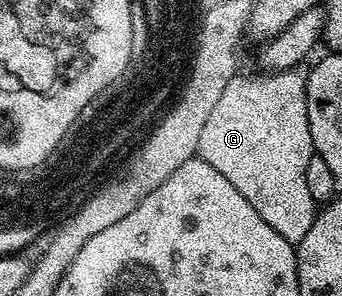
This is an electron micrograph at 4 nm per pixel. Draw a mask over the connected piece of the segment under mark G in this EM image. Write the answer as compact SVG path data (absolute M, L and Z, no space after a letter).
M301 68L266 71L263 77L242 77L235 75L224 87L224 95L220 95L220 103L212 107L212 115L208 115L208 123L204 123L204 131L200 131L200 143L197 156L204 163L216 167L252 208L260 214L260 219L272 227L279 235L284 235L291 243L296 243L312 231L312 223L316 216L316 203L308 191L308 179L304 179L304 171L308 171L310 158L315 156L312 135L308 127L308 107L306 106L306 73Z

